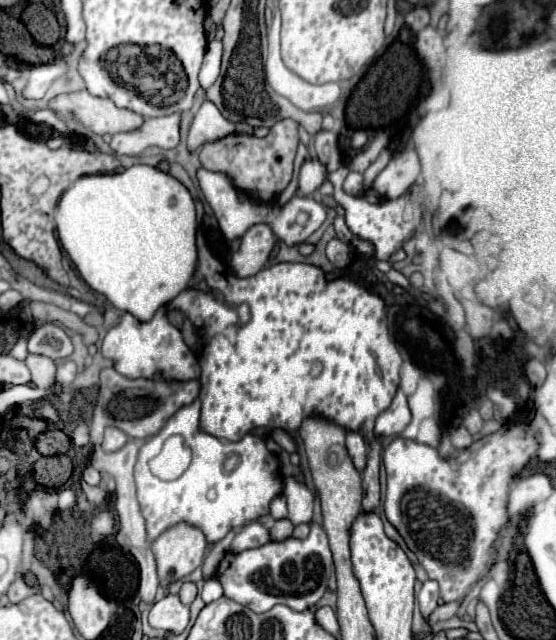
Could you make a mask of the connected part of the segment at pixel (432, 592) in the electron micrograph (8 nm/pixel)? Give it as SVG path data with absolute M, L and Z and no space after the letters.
M433 580L423 582L419 594L417 594L417 602L419 602L419 610L423 614L423 620L429 620L429 614L439 606L439 586Z

